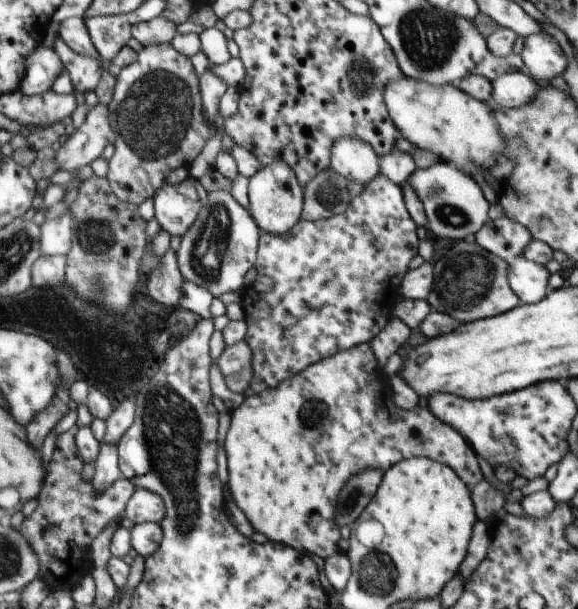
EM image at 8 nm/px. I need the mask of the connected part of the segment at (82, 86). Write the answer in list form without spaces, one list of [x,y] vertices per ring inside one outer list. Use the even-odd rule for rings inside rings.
[[[60,37],[56,38],[54,50],[68,69],[75,92],[94,91],[102,76],[102,63],[95,58],[75,53]]]

